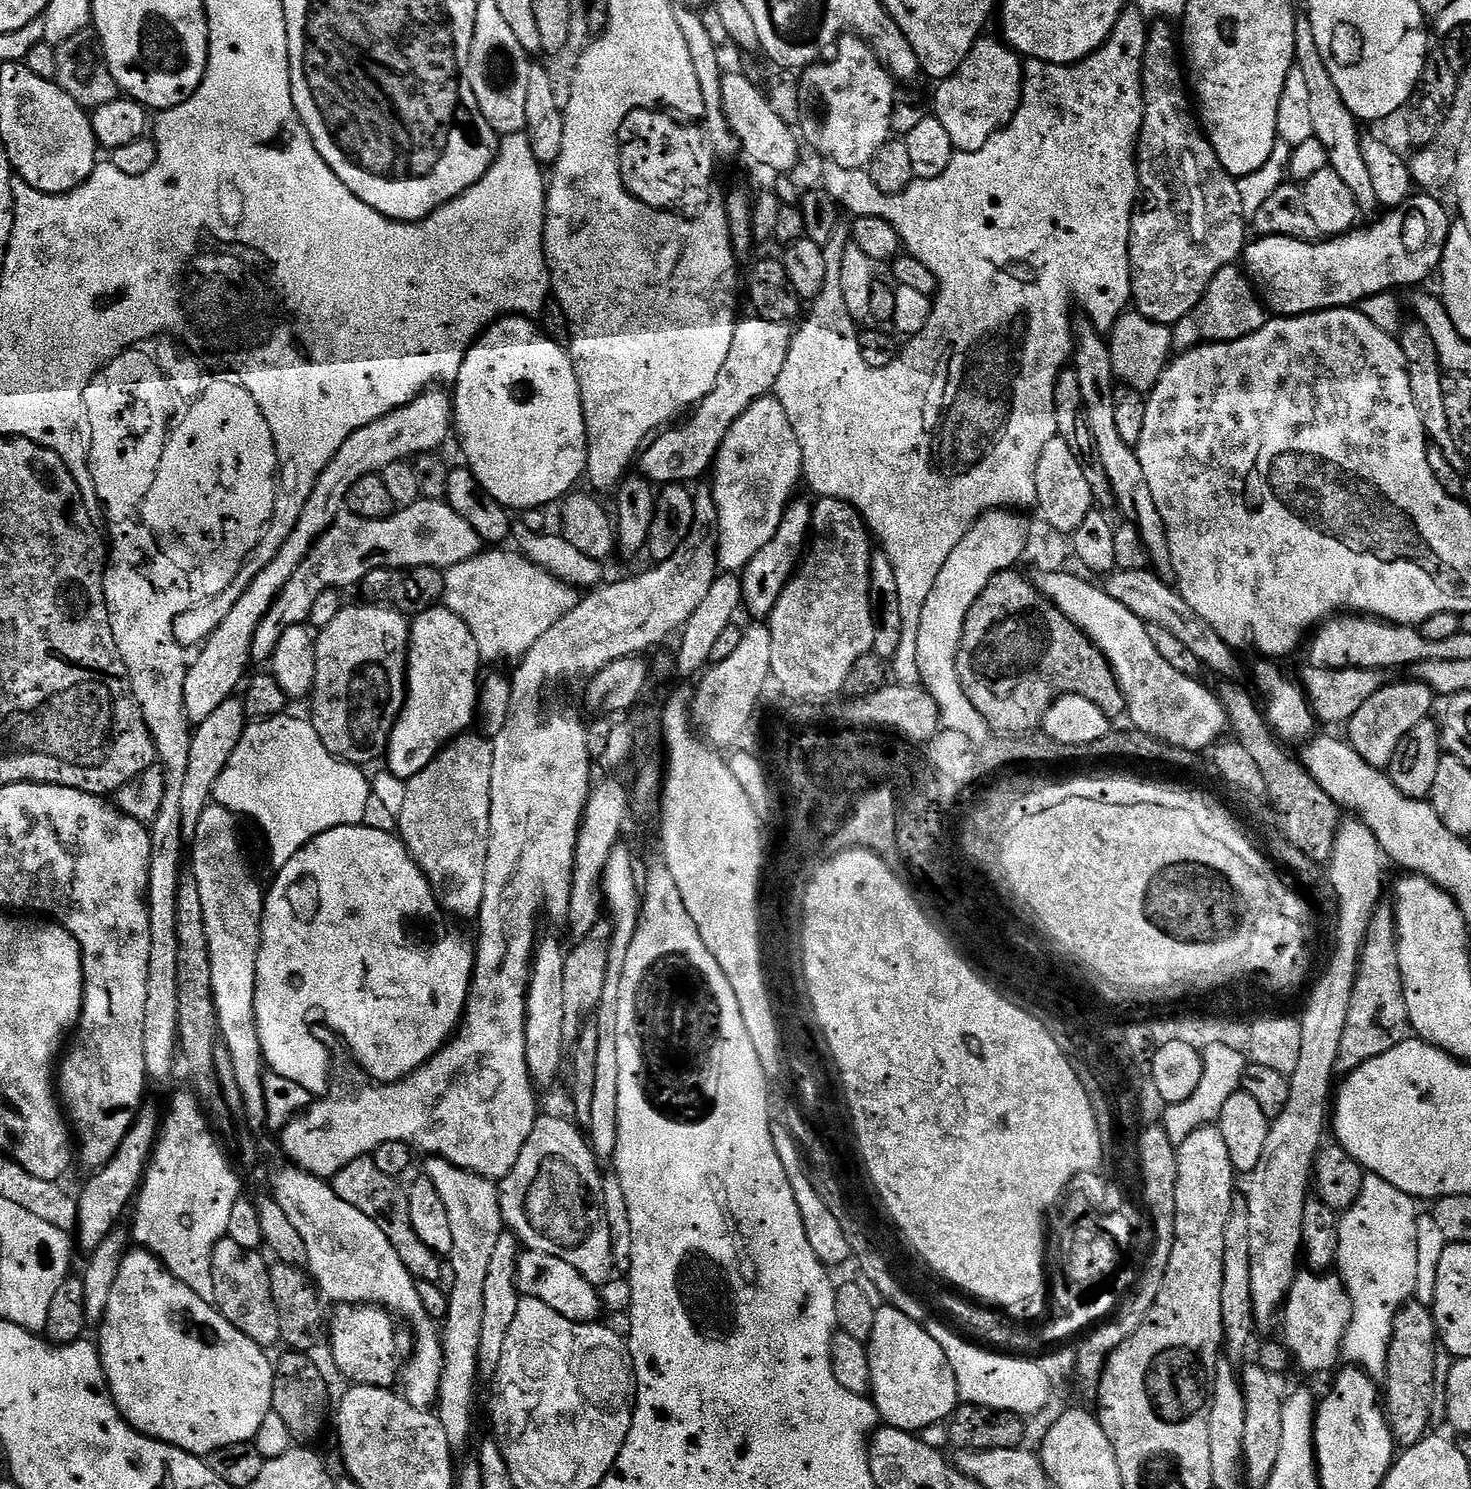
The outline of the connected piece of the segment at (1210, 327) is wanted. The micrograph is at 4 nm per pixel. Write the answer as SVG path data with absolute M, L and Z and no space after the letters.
M1236 264L1226 265L1224 276L1220 276L1220 280L1213 278L1208 289L1212 291L1212 296L1206 293L1202 302L1171 329L1172 346L1177 353L1183 354L1205 342L1241 340L1255 333L1252 328L1262 330L1262 326L1270 319L1269 313L1264 313L1265 301L1256 297L1256 288L1243 267L1240 269Z

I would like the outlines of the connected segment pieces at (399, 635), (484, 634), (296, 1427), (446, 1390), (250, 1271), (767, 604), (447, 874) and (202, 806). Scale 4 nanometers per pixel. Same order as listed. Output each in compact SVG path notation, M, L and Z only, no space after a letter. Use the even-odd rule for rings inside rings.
M363 603L353 608L344 606L334 622L319 629L315 637L316 685L310 695L310 719L326 750L357 766L365 766L387 753L390 734L404 708L404 697L408 690L408 645L412 642L412 625L405 613L392 606Z
M484 550L444 572L443 603L468 623L485 661L498 659L508 644L531 646L538 642L574 600L573 585L541 570L527 556L513 552ZM523 592L536 592L537 600L523 596Z
M286 1350L275 1361L273 1372L275 1374L274 1390L272 1391L272 1409L278 1413L290 1430L293 1441L300 1444L313 1443L324 1430L326 1420L330 1418L330 1398L326 1395L328 1384L307 1353L295 1350Z
M453 1167L453 1176L462 1183L462 1212L449 1211L448 1221L452 1230L452 1272L456 1281L452 1284L452 1297L448 1300L448 1321L442 1324L442 1343L444 1345L444 1373L440 1379L440 1395L438 1397L438 1415L446 1430L446 1438L453 1449L460 1450L468 1444L472 1436L472 1415L476 1412L476 1384L480 1375L478 1348L482 1338L482 1320L484 1318L484 1295L486 1294L486 1278L490 1274L490 1258L494 1258L494 1248L498 1246L498 1238L505 1231L504 1216L500 1213L500 1196L496 1193L497 1185L487 1176L478 1176L466 1168Z
M229 1238L216 1243L216 1249L212 1251L212 1277L214 1278L214 1294L216 1295L215 1307L220 1309L224 1317L232 1323L242 1334L246 1334L255 1344L259 1344L265 1350L272 1350L275 1344L281 1343L280 1319L278 1318L278 1306L274 1302L272 1293L272 1274L269 1261L260 1257L261 1253L254 1249L246 1249Z
M801 498L793 499L788 506L788 511L784 513L784 520L778 526L774 538L754 554L754 558L745 566L742 573L742 583L744 586L743 607L748 608L752 618L768 618L778 606L778 600L784 593L784 587L792 579L801 563L802 557L806 552L806 545L809 543L808 532L813 531L812 516L814 513L813 505L808 505ZM804 543L805 548L804 548ZM801 555L801 556L800 556Z
M461 734L455 740L449 740L440 753L433 758L418 774L414 774L408 781L404 790L404 801L398 813L400 819L400 829L398 835L408 847L408 853L416 860L416 865L421 868L424 875L428 877L433 889L438 893L439 899L443 901L449 909L452 908L460 916L479 917L480 907L482 906L482 894L486 890L486 858L488 857L488 843L490 842L490 816L491 816L491 790L494 782L494 774L496 773L496 754L497 749L492 748L492 744L487 740L489 737L472 736L473 734Z
M236 696L222 702L205 722L197 725L192 738L190 762L187 763L186 781L182 788L182 830L186 840L195 839L201 816L212 802L217 780L229 764L247 725L248 715L244 703Z

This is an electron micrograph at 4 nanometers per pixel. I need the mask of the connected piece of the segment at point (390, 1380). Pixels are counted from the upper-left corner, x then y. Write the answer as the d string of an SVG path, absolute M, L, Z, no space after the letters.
M340 1304L337 1309L330 1316L332 1360L337 1370L352 1384L392 1388L402 1368L402 1360L396 1357L397 1321L393 1313L374 1304Z

